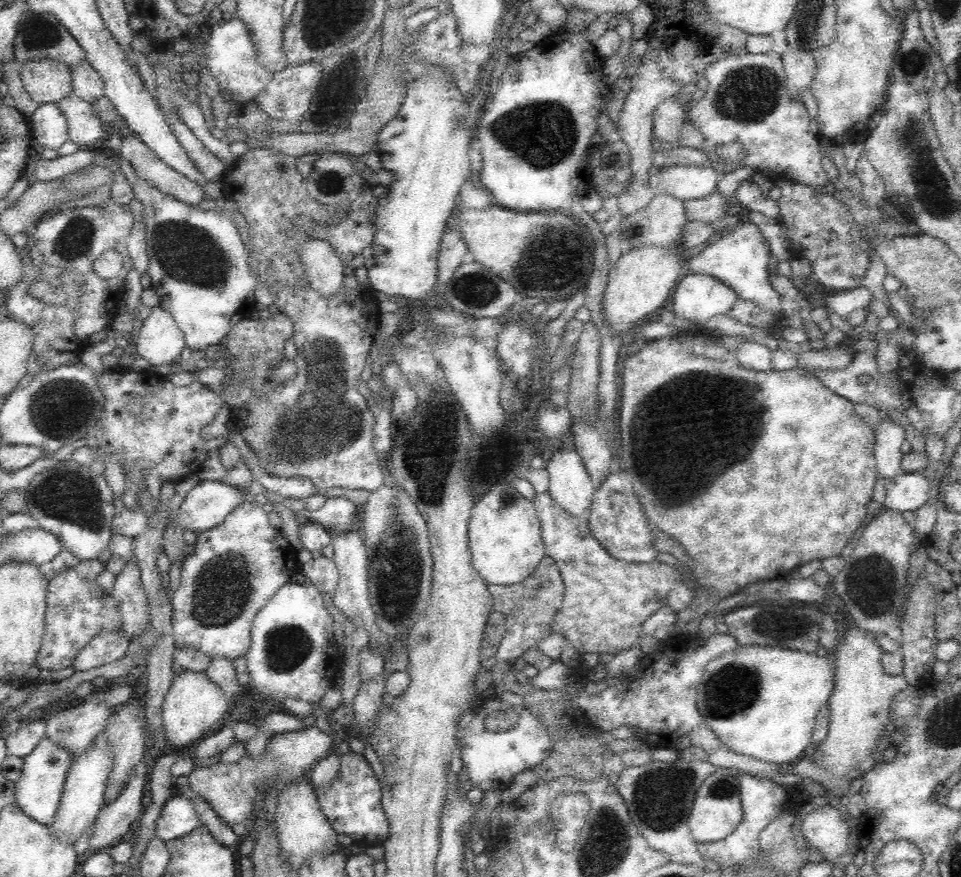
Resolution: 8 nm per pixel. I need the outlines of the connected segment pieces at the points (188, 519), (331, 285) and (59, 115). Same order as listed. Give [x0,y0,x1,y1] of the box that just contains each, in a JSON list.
[[175,480,245,533],[301,237,346,297],[28,104,69,150]]

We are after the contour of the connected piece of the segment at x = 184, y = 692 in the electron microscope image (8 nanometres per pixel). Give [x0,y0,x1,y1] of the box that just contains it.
[162,671,230,750]

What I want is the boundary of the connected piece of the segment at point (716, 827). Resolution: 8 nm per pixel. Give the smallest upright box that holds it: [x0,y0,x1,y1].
[689,770,743,843]

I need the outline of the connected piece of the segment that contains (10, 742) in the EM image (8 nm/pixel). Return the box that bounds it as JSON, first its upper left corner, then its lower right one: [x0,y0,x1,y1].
[5,720,46,759]

